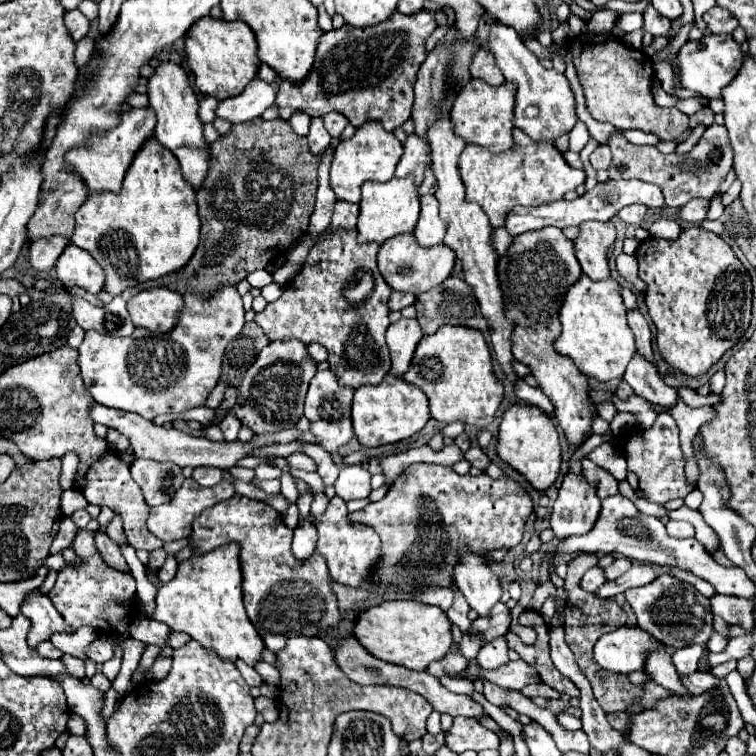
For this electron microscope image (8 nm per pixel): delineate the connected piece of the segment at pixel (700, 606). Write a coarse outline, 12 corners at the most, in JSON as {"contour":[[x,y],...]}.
{"contour":[[671,575],[625,591],[639,627],[667,647],[707,643],[709,599]]}

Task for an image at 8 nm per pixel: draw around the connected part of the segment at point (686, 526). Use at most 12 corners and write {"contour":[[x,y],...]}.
{"contour":[[669,521],[667,531],[675,539],[695,535],[693,525]]}

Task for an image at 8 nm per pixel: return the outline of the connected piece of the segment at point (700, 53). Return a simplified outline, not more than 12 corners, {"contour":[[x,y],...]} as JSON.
{"contour":[[705,33],[679,51],[681,85],[721,99],[743,67],[731,35]]}

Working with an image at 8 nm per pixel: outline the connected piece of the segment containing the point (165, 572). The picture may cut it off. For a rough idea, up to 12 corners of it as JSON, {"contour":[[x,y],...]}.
{"contour":[[168,554],[159,571],[160,584],[169,582],[177,572],[178,561]]}

